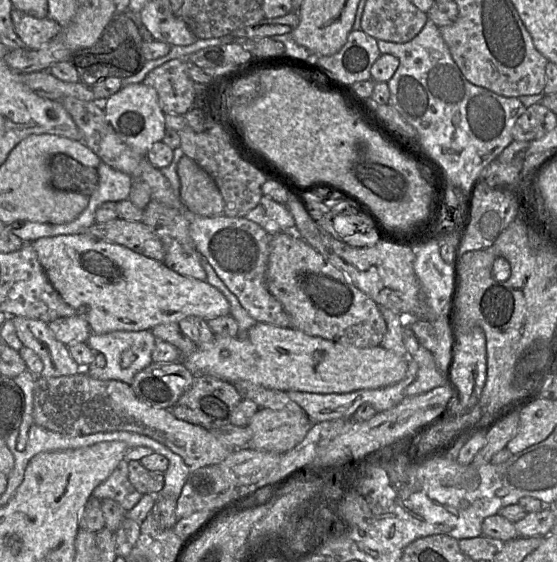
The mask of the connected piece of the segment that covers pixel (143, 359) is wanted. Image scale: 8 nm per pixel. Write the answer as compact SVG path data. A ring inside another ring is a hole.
M150 330L113 331L102 335L90 333L86 344L94 352L103 354L106 364L103 368L84 367L82 372L98 380L119 380L131 384L133 377L153 362L151 355L156 341ZM126 351L133 352L134 360L123 368L121 359Z

